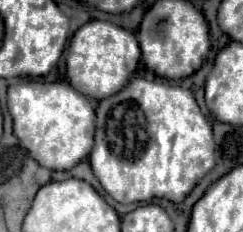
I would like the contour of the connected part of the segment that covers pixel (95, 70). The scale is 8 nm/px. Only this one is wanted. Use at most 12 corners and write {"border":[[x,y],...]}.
{"border":[[93,20],[71,38],[69,84],[117,94],[139,64],[131,32]]}

